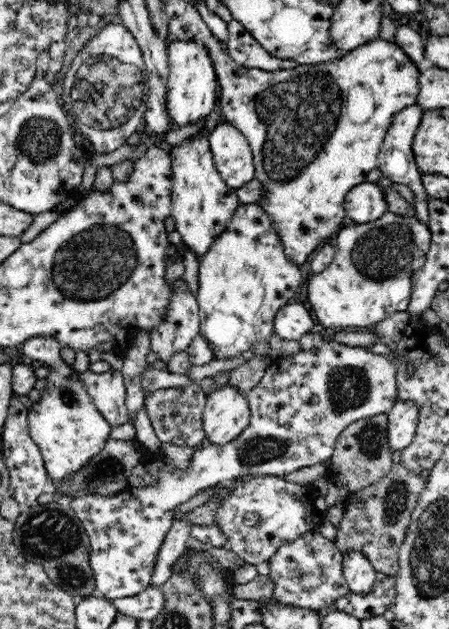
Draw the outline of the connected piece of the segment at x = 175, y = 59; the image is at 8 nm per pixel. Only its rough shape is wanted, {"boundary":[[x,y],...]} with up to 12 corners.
{"boundary":[[168,45],[167,112],[176,128],[206,119],[218,81],[205,45]]}

